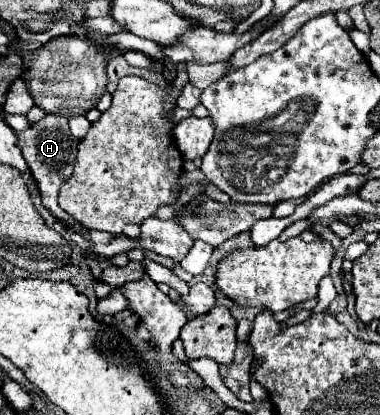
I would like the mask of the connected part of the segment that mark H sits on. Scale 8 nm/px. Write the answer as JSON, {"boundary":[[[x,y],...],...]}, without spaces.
{"boundary":[[[46,115],[44,119],[32,123],[28,129],[16,133],[16,137],[18,137],[16,145],[22,149],[22,155],[30,167],[36,183],[38,183],[38,191],[42,195],[42,205],[56,219],[60,219],[64,223],[76,223],[58,205],[58,189],[72,175],[72,167],[74,167],[74,159],[76,159],[76,147],[78,147],[78,139],[68,129],[68,119],[60,117],[60,115]]]}

